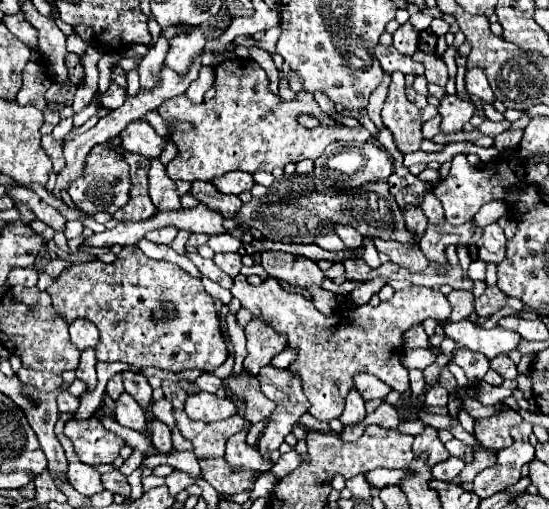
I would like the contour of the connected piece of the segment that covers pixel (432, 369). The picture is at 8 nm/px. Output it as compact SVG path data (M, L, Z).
M438 357L434 364L426 367L423 370L425 382L432 386L436 384L438 377L440 375L440 370L446 366L446 364L451 360L452 358L440 358Z

